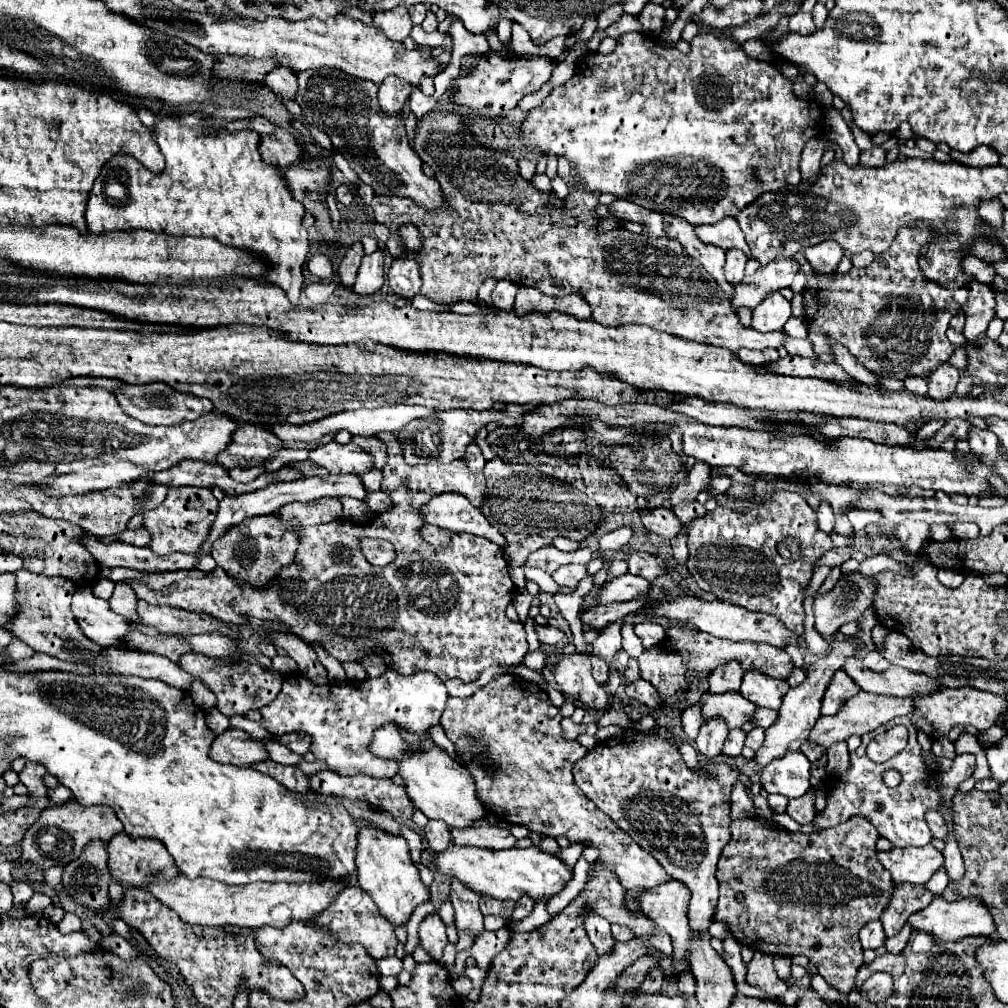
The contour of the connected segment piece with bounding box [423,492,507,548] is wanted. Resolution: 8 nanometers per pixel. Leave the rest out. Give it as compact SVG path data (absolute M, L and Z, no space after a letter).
M445 492L423 508L425 520L429 524L447 528L451 532L469 532L475 536L483 536L491 542L495 542L501 548L507 548L507 540L487 518L481 514L479 508L475 508L463 494L459 492Z

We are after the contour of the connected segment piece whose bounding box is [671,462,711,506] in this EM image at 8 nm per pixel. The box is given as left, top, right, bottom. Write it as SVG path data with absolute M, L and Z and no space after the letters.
M695 462L695 466L687 472L687 476L675 486L671 498L673 506L693 500L691 494L699 494L709 482L711 482L711 466L707 466L705 462Z

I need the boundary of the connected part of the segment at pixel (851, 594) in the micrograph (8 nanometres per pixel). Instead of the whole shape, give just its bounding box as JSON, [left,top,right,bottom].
[813,572,877,636]

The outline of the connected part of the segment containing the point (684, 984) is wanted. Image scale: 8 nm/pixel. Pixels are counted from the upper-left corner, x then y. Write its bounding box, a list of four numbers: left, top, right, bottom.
[677,972,695,994]

